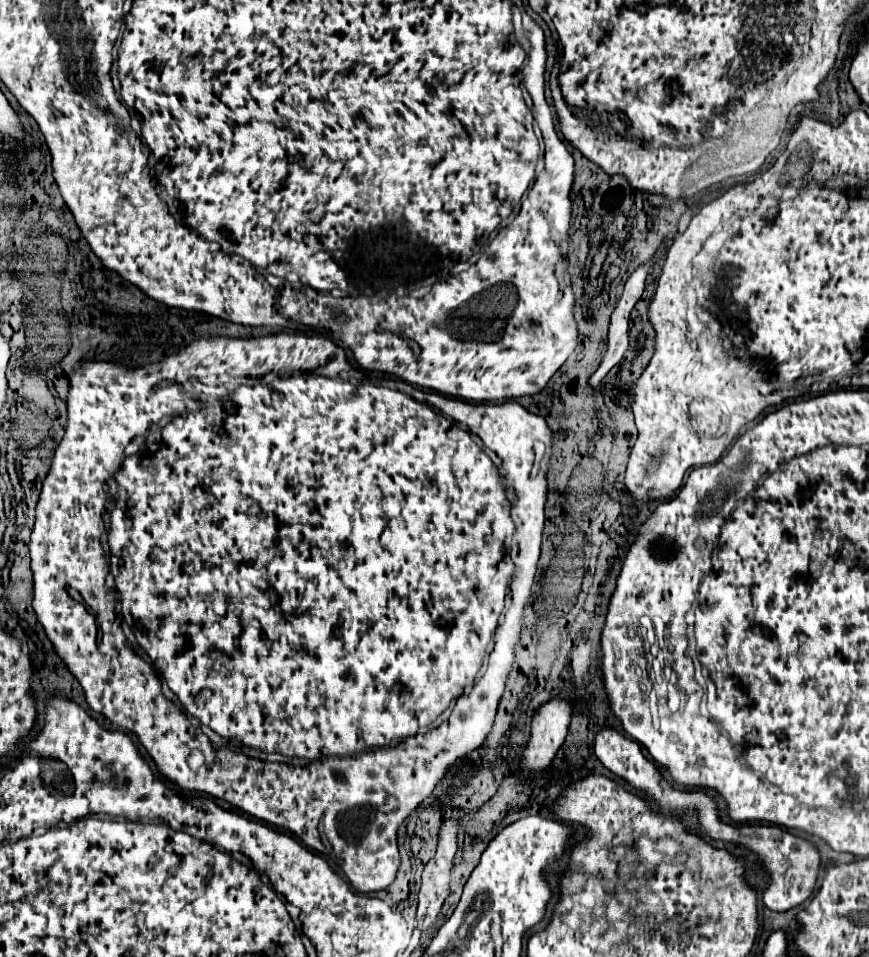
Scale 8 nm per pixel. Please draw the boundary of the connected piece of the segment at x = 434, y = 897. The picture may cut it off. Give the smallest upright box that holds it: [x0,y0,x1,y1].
[417,819,461,929]

